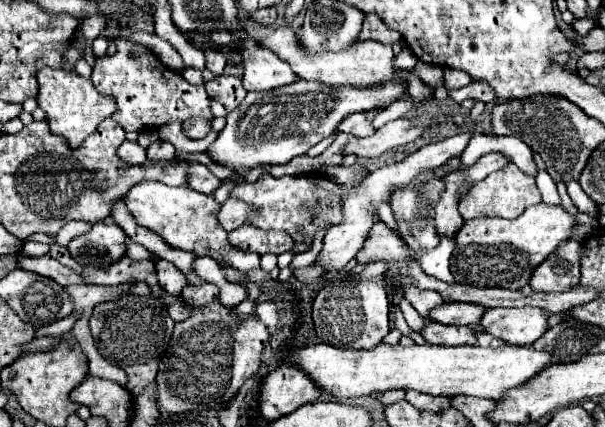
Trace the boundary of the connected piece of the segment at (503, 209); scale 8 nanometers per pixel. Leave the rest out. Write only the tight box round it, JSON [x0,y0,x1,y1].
[460,164,542,222]

